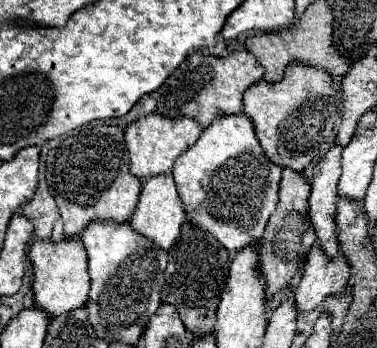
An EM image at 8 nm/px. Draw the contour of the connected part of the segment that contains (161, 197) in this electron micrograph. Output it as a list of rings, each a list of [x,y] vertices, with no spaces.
[[[158,175],[158,177],[146,181],[144,187],[142,187],[142,193],[140,193],[138,207],[136,207],[136,211],[132,215],[132,221],[130,221],[134,231],[138,231],[140,235],[150,239],[154,245],[168,251],[176,243],[180,227],[182,227],[184,221],[186,221],[184,207],[182,207],[182,201],[178,197],[172,175]]]

